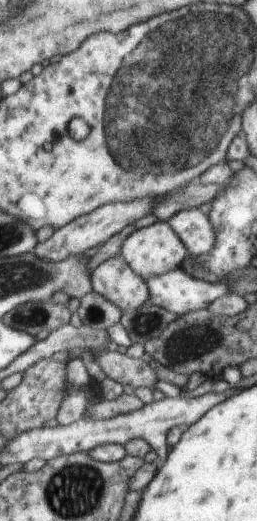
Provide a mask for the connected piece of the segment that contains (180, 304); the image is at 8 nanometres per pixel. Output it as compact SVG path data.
M179 267L148 280L153 305L173 315L207 309L221 295L229 294L225 283L208 284L192 278Z

